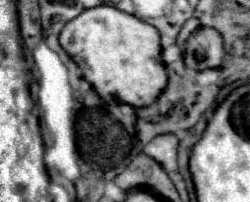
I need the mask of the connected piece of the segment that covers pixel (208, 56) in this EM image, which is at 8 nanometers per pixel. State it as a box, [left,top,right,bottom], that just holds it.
[184,27,226,71]

